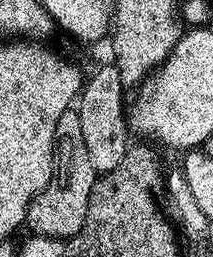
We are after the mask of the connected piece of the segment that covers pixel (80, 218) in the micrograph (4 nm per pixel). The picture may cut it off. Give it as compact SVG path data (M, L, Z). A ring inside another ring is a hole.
M72 109L61 113L57 120L57 133L55 134L55 158L57 160L53 177L37 193L37 197L29 205L27 210L26 226L36 235L43 235L46 239L66 241L72 239L81 229L85 221L85 209L89 209L89 193L95 184L97 173L93 169L93 161L89 161L89 153L85 153L85 140L81 134L81 117L78 110Z

